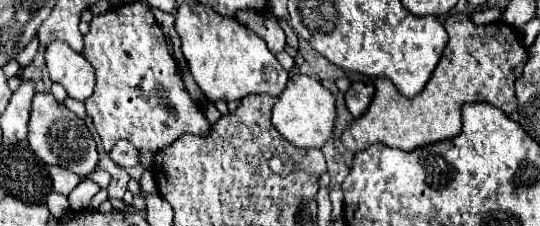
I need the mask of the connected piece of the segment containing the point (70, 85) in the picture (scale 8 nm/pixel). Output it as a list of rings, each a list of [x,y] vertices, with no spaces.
[[[54,41],[46,47],[46,67],[50,71],[50,79],[66,87],[72,99],[84,101],[92,95],[96,83],[94,69],[80,53],[70,51],[66,43]]]

